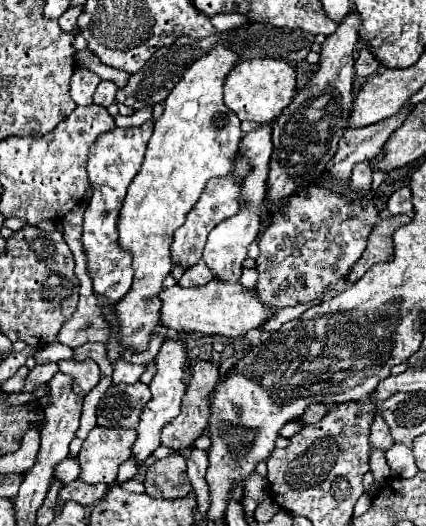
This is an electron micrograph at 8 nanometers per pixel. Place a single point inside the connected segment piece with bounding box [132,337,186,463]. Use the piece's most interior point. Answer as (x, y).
(167, 387)

